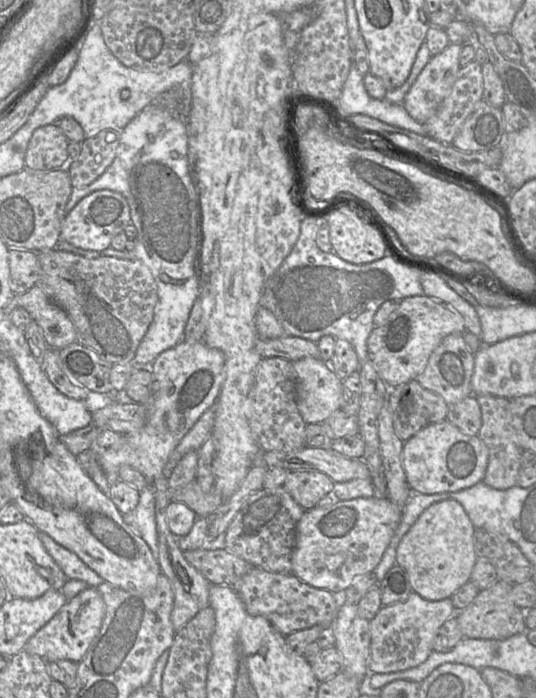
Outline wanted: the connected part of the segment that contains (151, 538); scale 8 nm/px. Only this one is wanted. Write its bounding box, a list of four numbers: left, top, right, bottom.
[122,487,158,559]

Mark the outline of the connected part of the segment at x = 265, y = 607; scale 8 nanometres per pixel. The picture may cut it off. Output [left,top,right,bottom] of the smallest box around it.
[231,567,341,636]

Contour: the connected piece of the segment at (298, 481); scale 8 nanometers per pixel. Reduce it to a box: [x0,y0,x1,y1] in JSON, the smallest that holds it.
[283,470,334,511]

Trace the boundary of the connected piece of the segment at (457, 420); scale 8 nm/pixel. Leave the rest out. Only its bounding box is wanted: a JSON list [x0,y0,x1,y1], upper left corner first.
[447,395,482,436]

